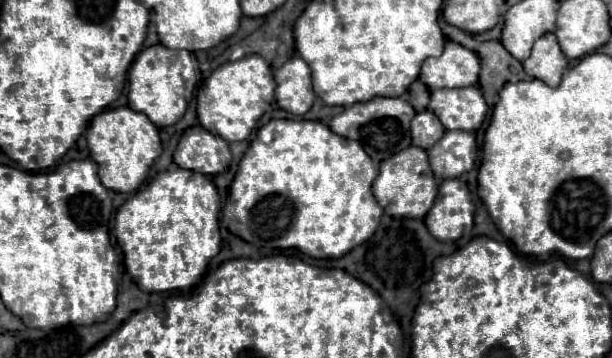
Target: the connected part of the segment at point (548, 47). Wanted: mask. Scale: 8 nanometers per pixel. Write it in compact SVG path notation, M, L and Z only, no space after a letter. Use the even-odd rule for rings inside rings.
M553 33L539 37L533 45L531 57L523 63L527 75L545 81L549 87L557 87L561 83L565 67L567 67L567 57L559 49L557 37Z

